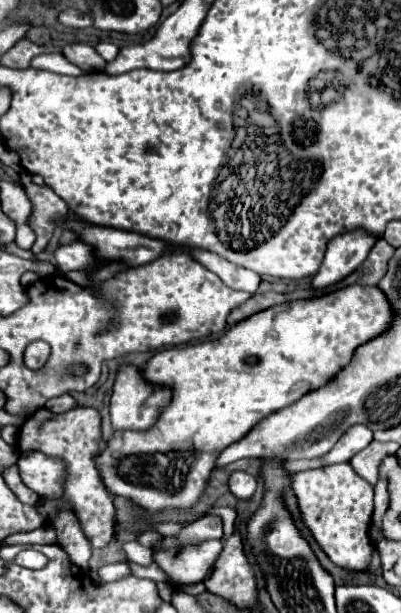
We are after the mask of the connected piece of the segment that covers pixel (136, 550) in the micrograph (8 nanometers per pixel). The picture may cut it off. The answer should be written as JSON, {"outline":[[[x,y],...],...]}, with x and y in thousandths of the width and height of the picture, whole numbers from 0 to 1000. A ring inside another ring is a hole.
{"outline":[[[312,886],[307,897],[327,917],[337,917],[354,923],[372,923],[382,917],[379,894],[359,892],[347,886]]]}

